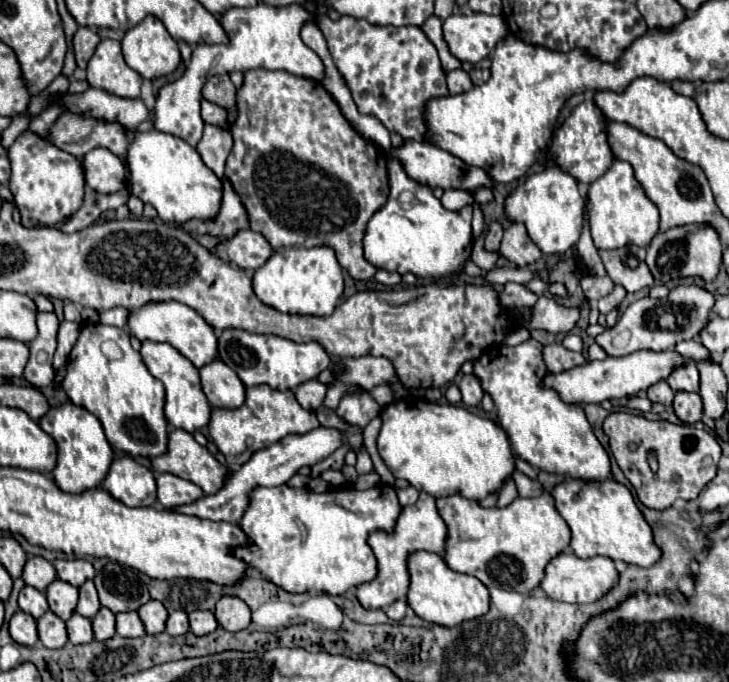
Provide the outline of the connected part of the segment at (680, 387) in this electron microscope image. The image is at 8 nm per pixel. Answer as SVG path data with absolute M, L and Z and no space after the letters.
M686 361L678 367L672 369L672 373L668 375L668 385L674 389L674 391L698 391L698 369L692 361Z

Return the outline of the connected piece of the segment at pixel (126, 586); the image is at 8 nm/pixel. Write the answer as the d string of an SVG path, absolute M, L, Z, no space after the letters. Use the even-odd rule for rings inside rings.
M108 561L104 569L94 575L94 585L98 589L100 603L112 613L136 611L150 601L144 575L114 561Z

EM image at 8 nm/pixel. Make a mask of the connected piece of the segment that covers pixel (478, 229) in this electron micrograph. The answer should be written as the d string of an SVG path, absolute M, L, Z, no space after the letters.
M474 203L472 207L474 207L472 227L474 227L474 239L476 239L476 237L482 233L482 229L484 229L484 213L482 213L482 209L480 209L480 203Z

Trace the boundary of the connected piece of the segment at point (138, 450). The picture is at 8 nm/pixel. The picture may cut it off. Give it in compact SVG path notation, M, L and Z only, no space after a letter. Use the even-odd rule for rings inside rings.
M84 325L76 347L68 357L68 373L62 381L62 389L74 405L88 409L96 415L106 431L112 447L132 457L158 457L168 449L168 421L164 417L164 385L150 375L138 351L132 349L128 333L110 325ZM104 341L116 341L124 351L124 357L110 361L102 355L100 345Z

